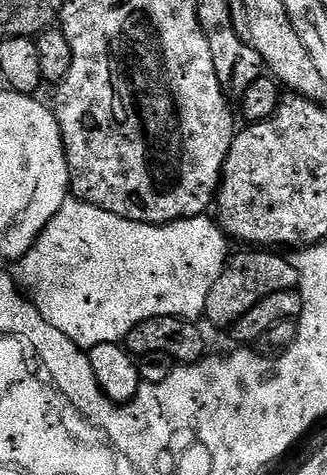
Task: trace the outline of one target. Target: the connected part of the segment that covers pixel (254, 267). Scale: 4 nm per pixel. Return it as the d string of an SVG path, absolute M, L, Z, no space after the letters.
M242 251L235 252L227 260L224 271L220 271L220 279L208 291L208 303L204 314L218 329L229 330L240 319L240 315L252 311L260 299L268 299L268 295L276 295L276 291L298 289L298 272L289 256L281 257L278 251Z

